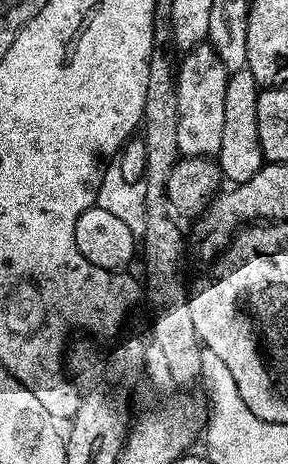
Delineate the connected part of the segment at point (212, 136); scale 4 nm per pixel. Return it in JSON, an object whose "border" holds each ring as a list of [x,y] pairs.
{"border":[[[201,44],[182,56],[178,64],[177,97],[179,103],[178,144],[180,156],[215,157],[223,137],[224,94],[229,72],[213,47]]]}

